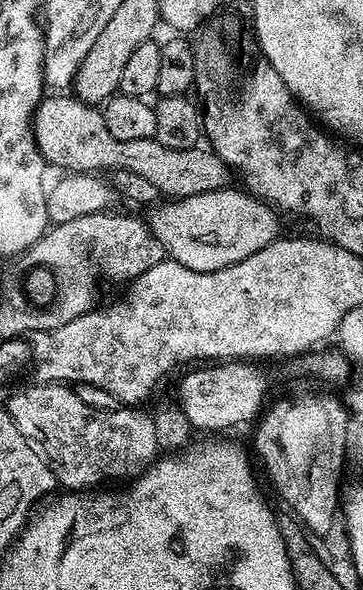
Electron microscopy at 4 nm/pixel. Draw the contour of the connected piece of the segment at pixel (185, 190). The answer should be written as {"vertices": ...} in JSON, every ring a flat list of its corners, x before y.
{"vertices":[[51,94,40,100,35,108,33,131,44,161,71,174,112,174,129,170,141,174,167,198,205,194,232,183,233,173,226,162,206,147,169,150,169,146,161,146,161,142,151,136,132,140,113,138,113,134,109,134,106,115,99,111,96,105,86,104,75,94]]}

